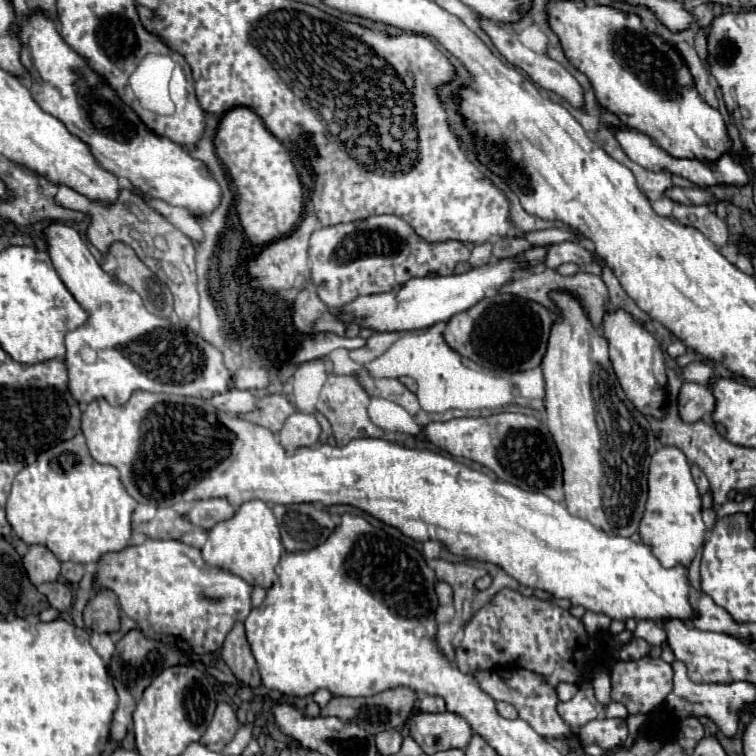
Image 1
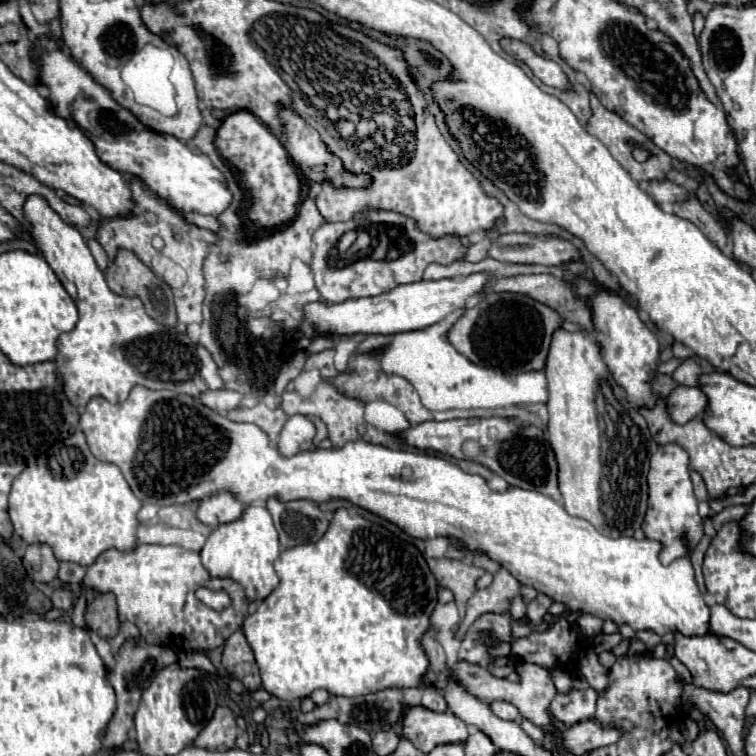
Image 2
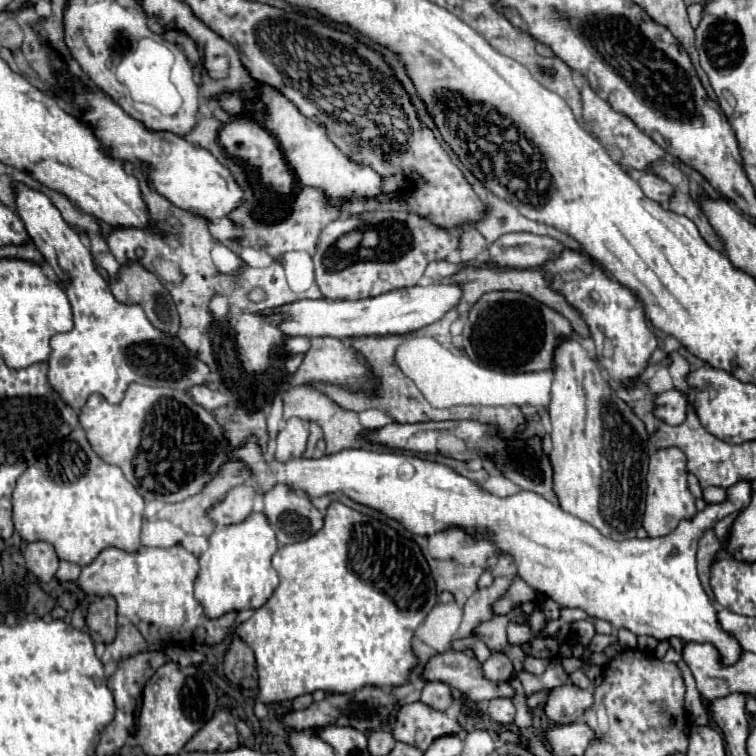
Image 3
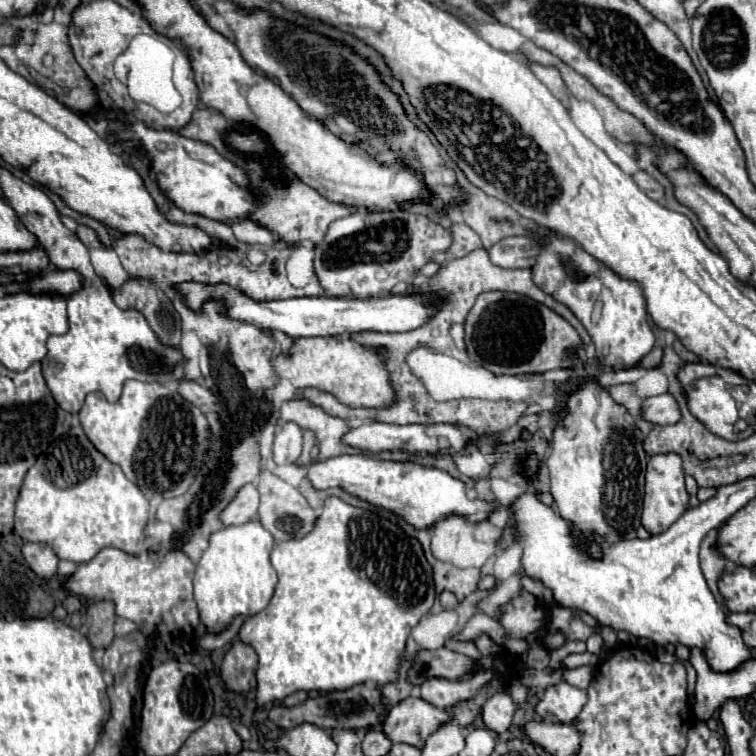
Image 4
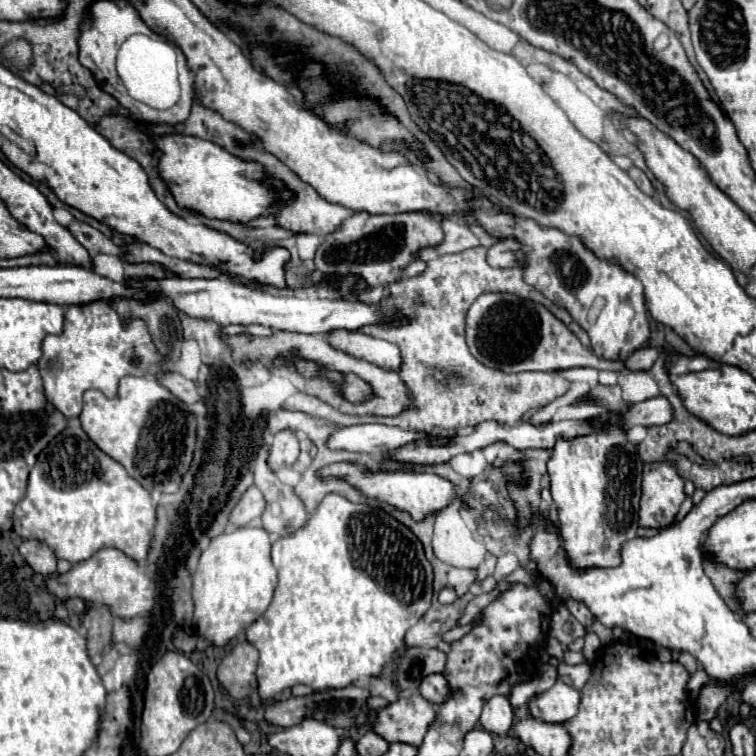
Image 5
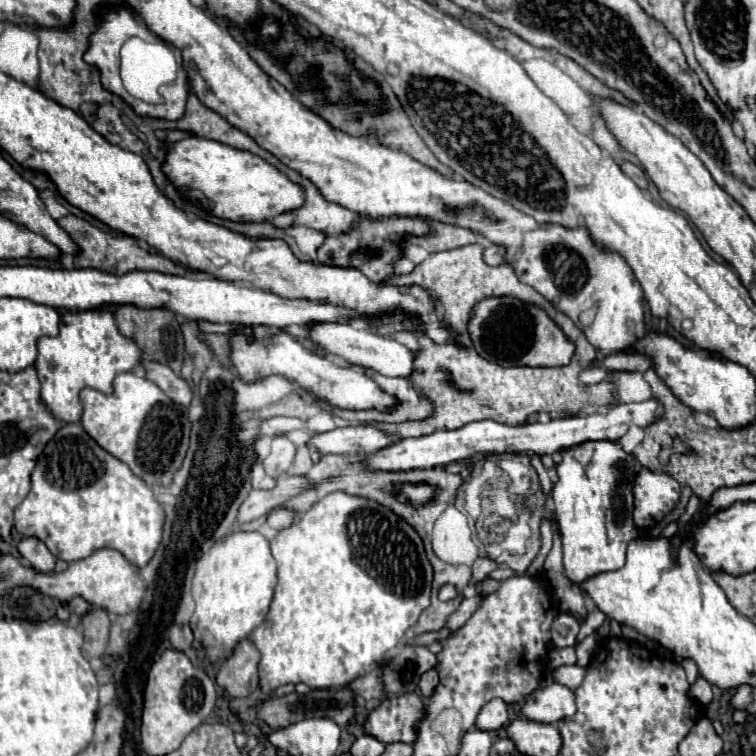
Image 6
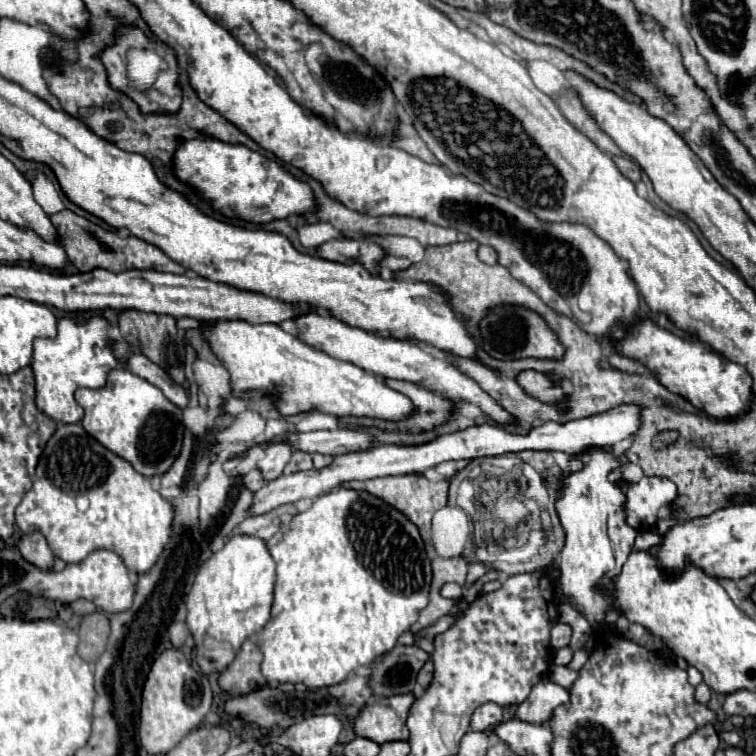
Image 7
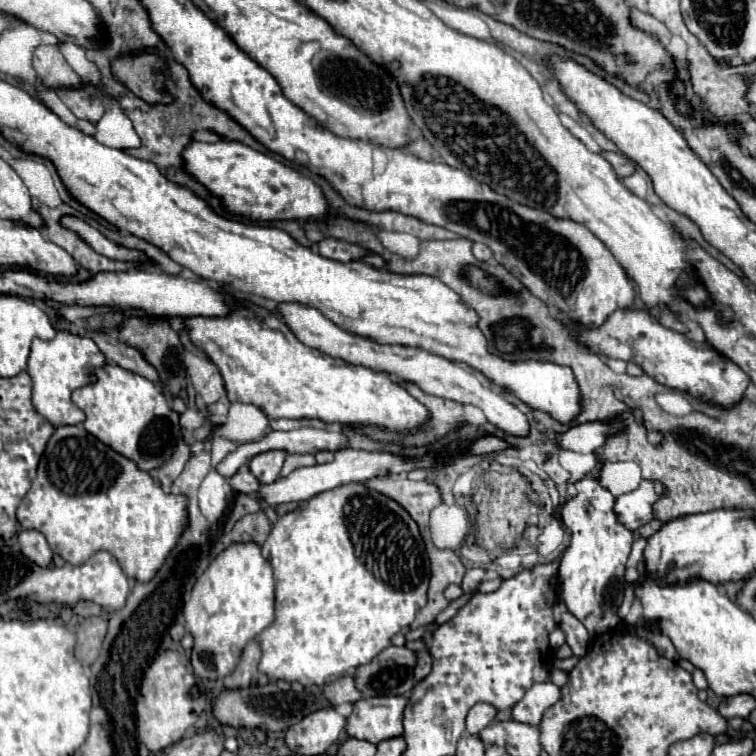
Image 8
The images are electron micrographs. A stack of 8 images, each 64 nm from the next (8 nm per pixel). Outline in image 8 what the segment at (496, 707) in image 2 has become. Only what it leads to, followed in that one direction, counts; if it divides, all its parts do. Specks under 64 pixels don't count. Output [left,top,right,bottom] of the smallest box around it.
[466,704,498,734]

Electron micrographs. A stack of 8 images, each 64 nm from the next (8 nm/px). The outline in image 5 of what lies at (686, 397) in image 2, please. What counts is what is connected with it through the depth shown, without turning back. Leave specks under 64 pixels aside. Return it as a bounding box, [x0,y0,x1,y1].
[622,396,674,428]

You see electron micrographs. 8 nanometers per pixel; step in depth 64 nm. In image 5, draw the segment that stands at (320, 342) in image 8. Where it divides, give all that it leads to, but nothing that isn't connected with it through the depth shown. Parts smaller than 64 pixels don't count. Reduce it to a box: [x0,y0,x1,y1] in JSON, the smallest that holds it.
[328,332,400,370]

